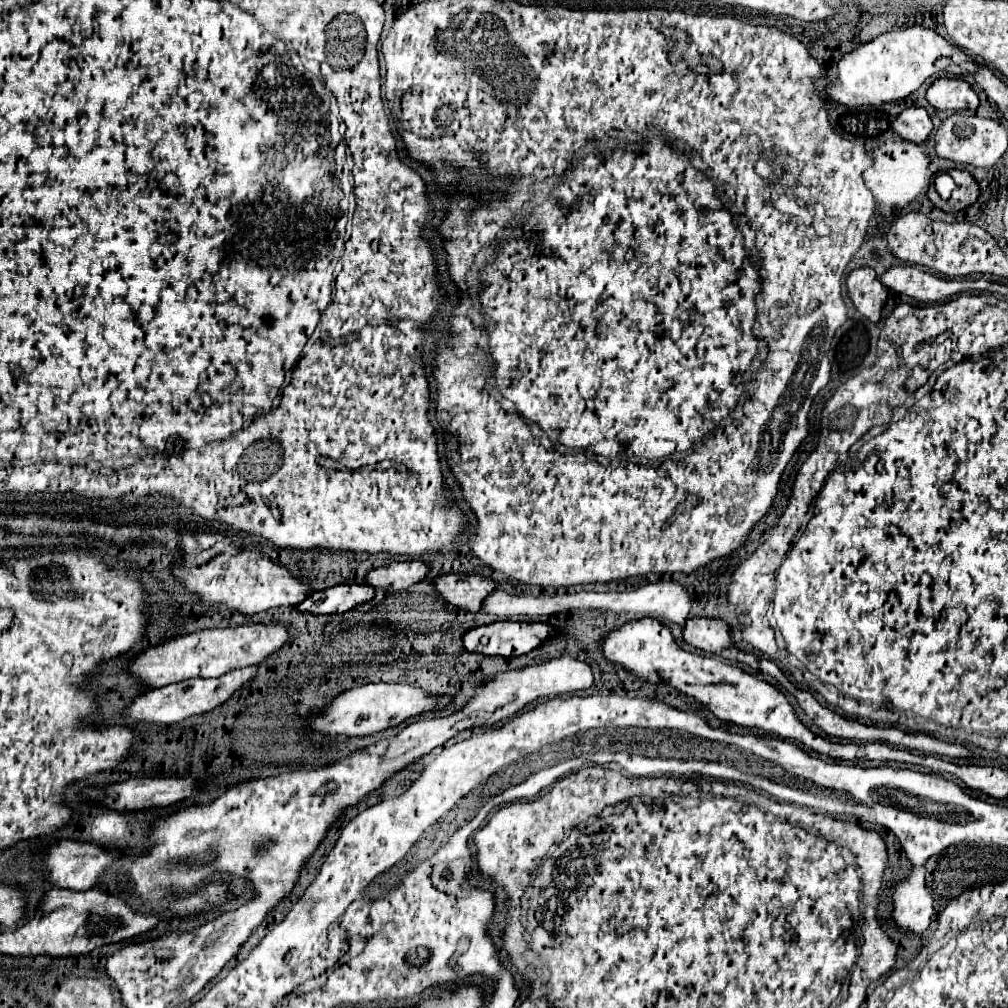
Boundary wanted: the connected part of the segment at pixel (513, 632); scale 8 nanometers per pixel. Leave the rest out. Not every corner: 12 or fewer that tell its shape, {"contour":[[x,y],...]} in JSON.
{"contour":[[497,621],[469,629],[463,649],[523,655],[551,633],[545,623]]}

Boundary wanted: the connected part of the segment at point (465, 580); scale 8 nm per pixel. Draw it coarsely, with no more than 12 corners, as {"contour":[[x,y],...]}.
{"contour":[[449,573],[433,587],[451,605],[479,611],[497,583],[479,575]]}

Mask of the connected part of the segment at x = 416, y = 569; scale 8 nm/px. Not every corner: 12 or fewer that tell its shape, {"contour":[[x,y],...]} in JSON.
{"contour":[[399,561],[365,575],[375,589],[407,589],[425,579],[421,561]]}

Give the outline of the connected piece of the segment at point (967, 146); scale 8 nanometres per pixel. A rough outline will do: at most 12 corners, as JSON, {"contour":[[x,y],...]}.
{"contour":[[955,113],[935,133],[935,153],[991,167],[1007,149],[993,119]]}

